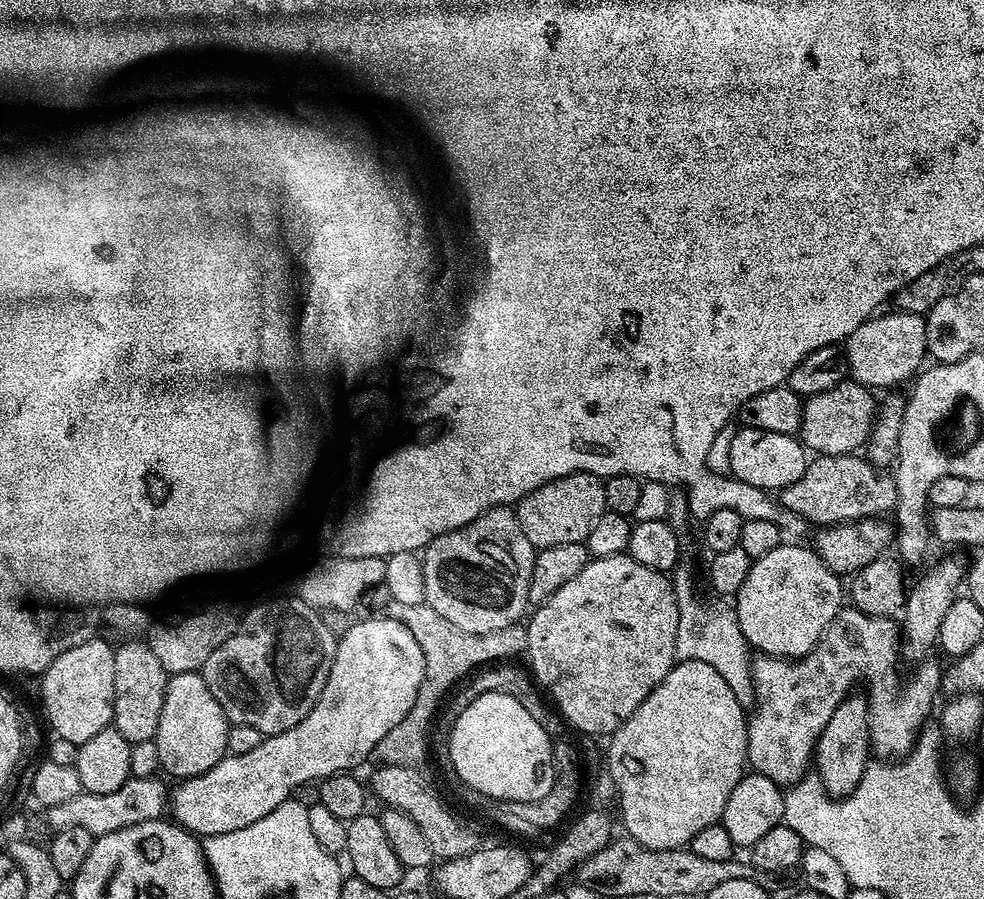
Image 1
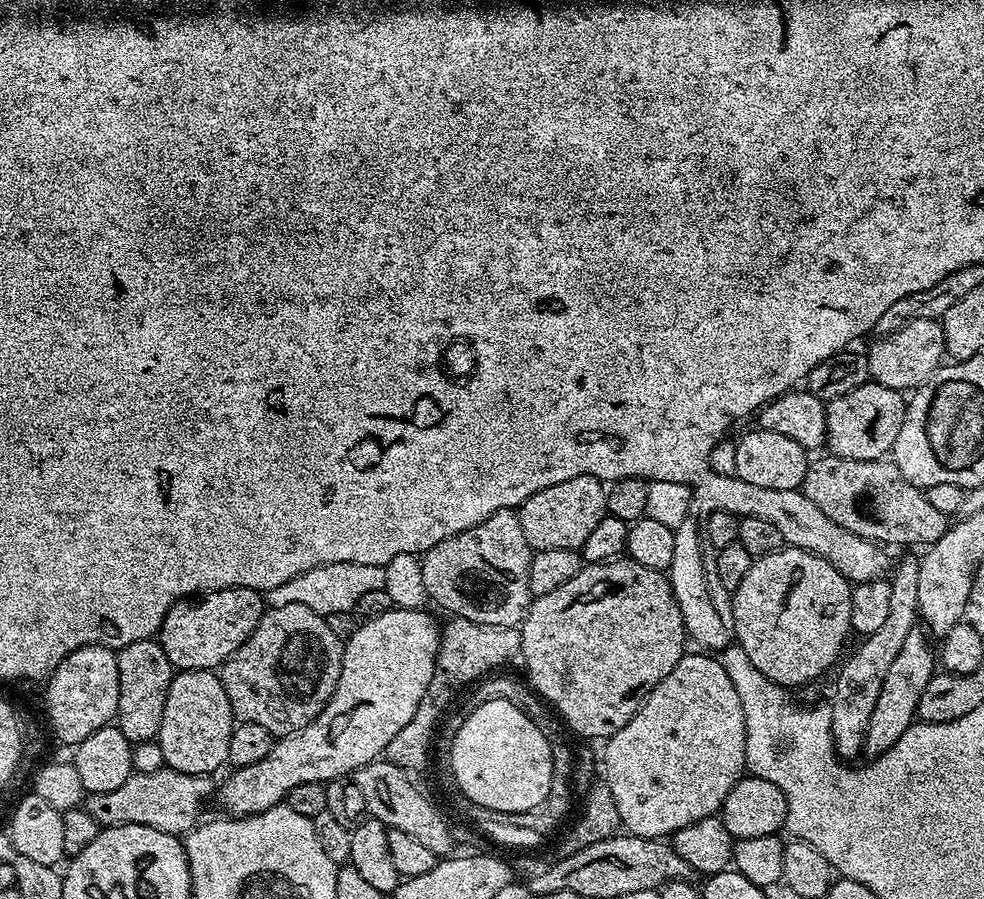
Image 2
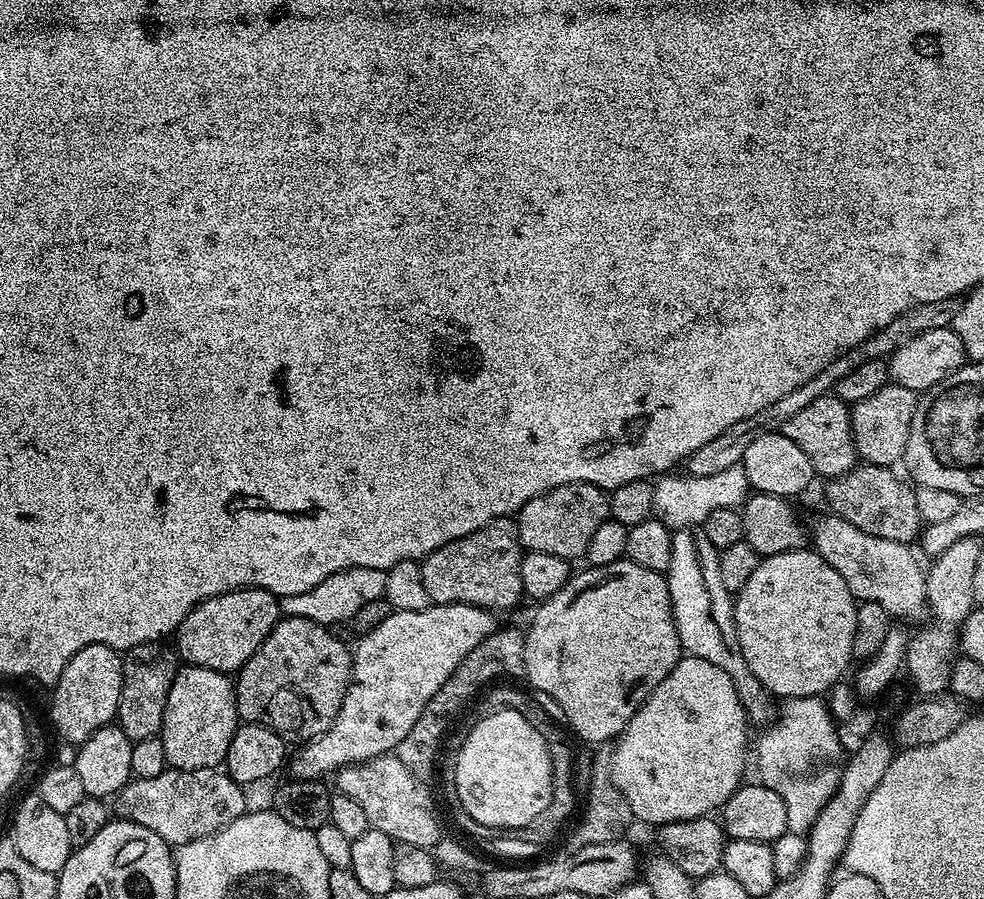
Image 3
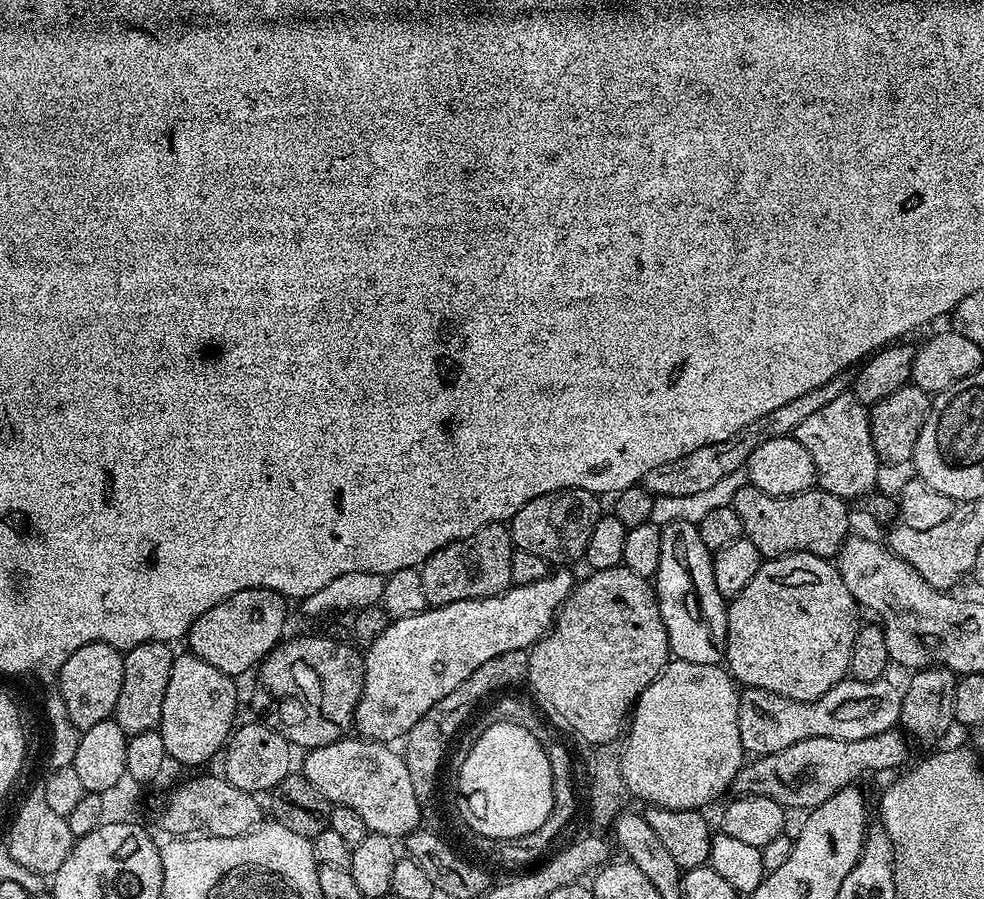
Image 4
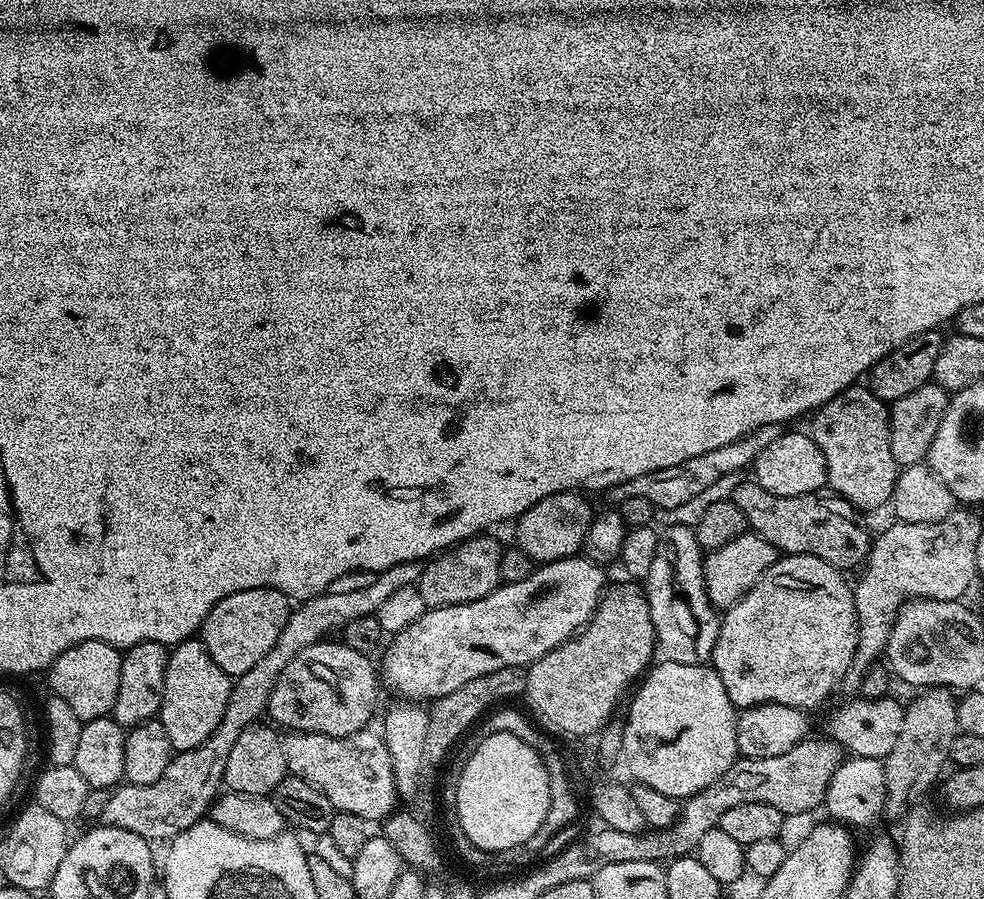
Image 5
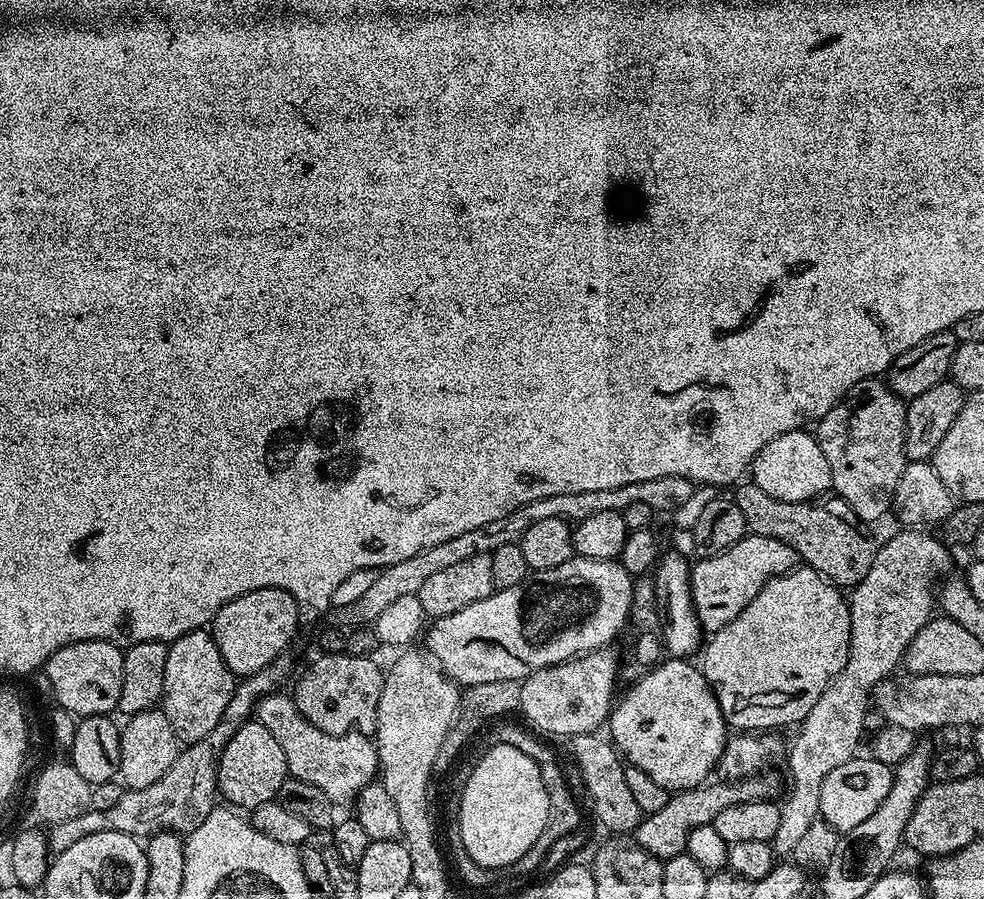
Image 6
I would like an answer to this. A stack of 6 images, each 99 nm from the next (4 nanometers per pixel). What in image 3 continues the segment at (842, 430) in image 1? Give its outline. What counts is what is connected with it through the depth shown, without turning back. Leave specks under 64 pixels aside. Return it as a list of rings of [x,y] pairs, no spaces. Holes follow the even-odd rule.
[[[887,383],[870,398],[851,405],[850,423],[856,443],[856,455],[865,464],[896,466],[904,459],[906,438],[910,438],[910,422],[914,422],[918,393],[901,384]]]

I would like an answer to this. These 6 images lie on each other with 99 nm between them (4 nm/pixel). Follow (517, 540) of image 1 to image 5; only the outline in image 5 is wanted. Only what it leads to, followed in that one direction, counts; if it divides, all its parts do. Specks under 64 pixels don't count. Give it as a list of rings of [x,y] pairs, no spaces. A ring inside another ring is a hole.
[[[492,534],[471,536],[460,544],[431,557],[420,569],[418,587],[422,594],[425,609],[445,608],[455,604],[465,604],[490,595],[500,587],[500,567],[502,566],[502,544]]]

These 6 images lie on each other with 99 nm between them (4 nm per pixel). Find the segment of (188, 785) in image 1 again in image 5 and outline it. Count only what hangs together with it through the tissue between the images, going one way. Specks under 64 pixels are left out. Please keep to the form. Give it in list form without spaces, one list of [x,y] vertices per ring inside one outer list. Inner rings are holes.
[[[577,554],[565,560],[556,560],[553,564],[541,564],[522,582],[501,583],[488,596],[471,600],[465,604],[455,604],[445,608],[429,608],[406,630],[395,633],[390,643],[383,649],[382,684],[385,689],[397,692],[397,697],[408,702],[435,702],[446,694],[482,678],[494,674],[494,670],[507,668],[527,669],[538,658],[550,650],[573,639],[581,628],[586,627],[600,607],[606,595],[604,584],[605,569],[595,564],[583,554]]]

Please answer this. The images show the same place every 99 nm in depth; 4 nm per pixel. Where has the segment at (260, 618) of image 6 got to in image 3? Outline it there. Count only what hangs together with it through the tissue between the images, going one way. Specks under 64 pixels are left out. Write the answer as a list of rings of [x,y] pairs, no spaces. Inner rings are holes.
[[[237,588],[235,592],[224,592],[191,608],[174,641],[180,647],[181,658],[189,665],[235,674],[256,653],[258,646],[262,646],[281,616],[282,604],[274,593],[261,588]]]

